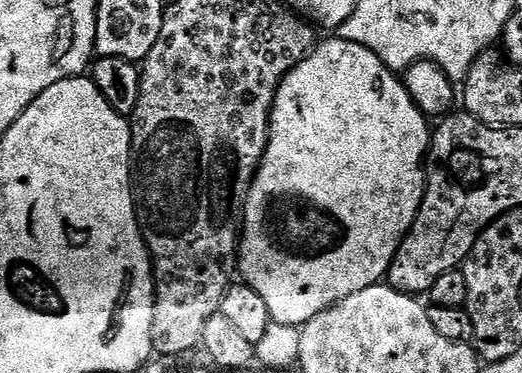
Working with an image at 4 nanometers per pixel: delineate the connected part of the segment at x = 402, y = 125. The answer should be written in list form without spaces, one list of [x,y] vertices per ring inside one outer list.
[[[339,39],[323,41],[284,76],[284,82],[278,87],[268,123],[268,145],[264,148],[264,158],[256,168],[256,176],[252,178],[252,184],[248,186],[248,193],[244,197],[242,232],[238,237],[238,265],[240,261],[240,269],[244,272],[243,280],[251,285],[254,291],[258,291],[258,295],[262,295],[262,300],[277,326],[304,325],[314,319],[314,315],[346,299],[346,295],[354,295],[354,291],[381,284],[392,265],[396,249],[404,242],[404,236],[414,223],[424,198],[426,158],[430,140],[429,118],[425,117],[412,101],[403,80],[393,70],[387,69],[382,59],[374,55],[374,51],[358,43]]]

